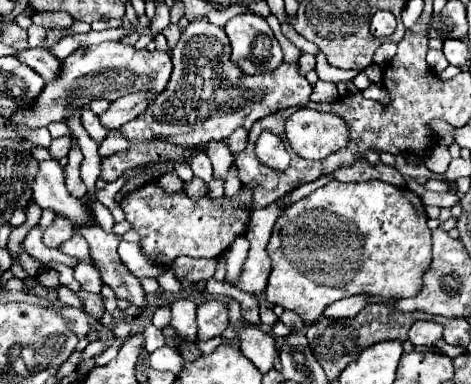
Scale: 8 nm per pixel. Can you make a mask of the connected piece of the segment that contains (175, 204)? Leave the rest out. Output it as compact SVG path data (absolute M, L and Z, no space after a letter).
M150 182L122 198L120 208L132 230L140 234L140 250L160 268L170 268L178 256L218 258L242 234L246 234L252 212L252 188L240 188L236 198L190 198L186 192L166 192Z

